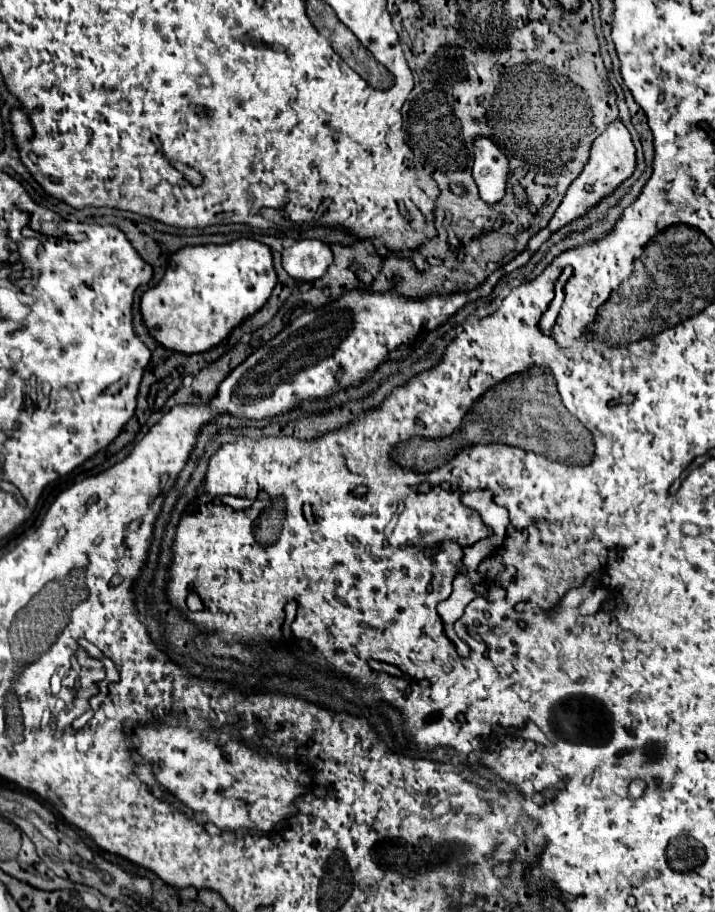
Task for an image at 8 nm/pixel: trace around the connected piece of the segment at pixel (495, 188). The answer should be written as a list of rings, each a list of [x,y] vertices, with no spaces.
[[[479,138],[475,142],[473,180],[485,202],[497,202],[505,196],[507,172],[507,156],[489,138]]]

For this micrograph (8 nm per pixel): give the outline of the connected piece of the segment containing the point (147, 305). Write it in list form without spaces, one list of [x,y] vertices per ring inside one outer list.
[[[251,238],[227,244],[185,246],[171,254],[163,280],[141,298],[141,314],[151,336],[169,350],[197,354],[217,346],[245,318],[253,316],[277,284],[271,248]]]

